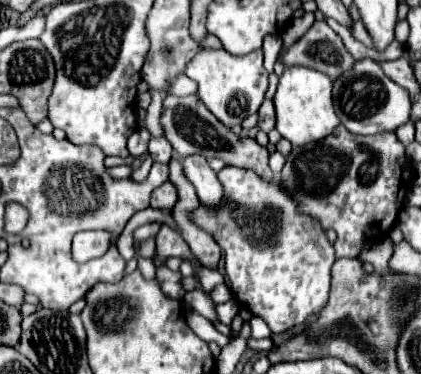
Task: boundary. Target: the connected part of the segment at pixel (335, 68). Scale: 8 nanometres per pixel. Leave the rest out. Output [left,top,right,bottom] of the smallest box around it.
[278,21,356,81]

